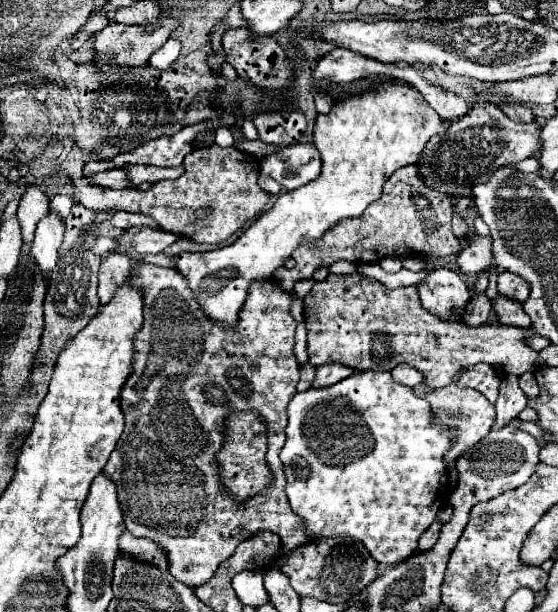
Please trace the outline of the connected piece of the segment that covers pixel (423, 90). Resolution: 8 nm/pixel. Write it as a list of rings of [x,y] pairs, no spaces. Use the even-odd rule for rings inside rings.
[[[409,71],[413,75],[407,75],[409,81],[413,81],[413,87],[419,89],[419,93],[425,97],[425,101],[447,121],[451,119],[459,119],[465,111],[468,111],[468,106],[465,100],[459,95],[455,95],[450,91],[437,87],[433,83],[429,83],[425,77],[421,77],[421,73]]]

